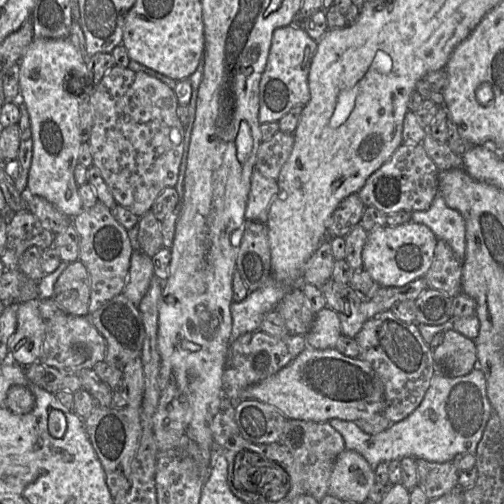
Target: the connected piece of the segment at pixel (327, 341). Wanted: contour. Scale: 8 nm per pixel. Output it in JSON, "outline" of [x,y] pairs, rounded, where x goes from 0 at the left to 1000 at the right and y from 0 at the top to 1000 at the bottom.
{"outline":[[[639,611],[625,623],[617,653],[605,665],[609,687],[647,694],[667,688],[677,667],[677,643],[671,623],[655,611]]]}

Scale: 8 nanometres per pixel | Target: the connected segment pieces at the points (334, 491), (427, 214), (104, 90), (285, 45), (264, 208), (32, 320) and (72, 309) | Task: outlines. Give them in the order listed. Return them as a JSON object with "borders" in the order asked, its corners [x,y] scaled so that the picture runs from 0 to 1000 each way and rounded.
{"borders":[[[[683,891],[671,905],[655,950],[653,980],[681,996],[718,998],[744,962],[742,929],[706,895]]],[[[875,385],[863,389],[847,417],[817,421],[815,438],[847,448],[867,474],[885,478],[917,526],[925,502],[923,437],[887,409]]],[[[226,129],[179,185],[177,204],[187,236],[175,280],[185,327],[198,337],[232,405],[280,431],[300,417],[306,399],[327,373],[347,371],[353,359],[367,256],[351,228],[351,190],[343,177],[312,155]]],[[[573,50],[544,62],[514,171],[516,246],[552,242],[579,214],[603,212],[613,202],[611,149],[629,95],[631,83],[621,79],[599,54],[585,56]]],[[[504,337],[498,351],[498,373],[486,419],[488,437],[528,444],[536,409],[554,381],[550,357],[522,349]]],[[[73,595],[34,607],[34,649],[16,679],[18,708],[44,726],[75,718],[89,667],[89,635],[75,617]]],[[[161,518],[133,526],[109,560],[103,593],[129,621],[177,625],[179,548]]]]}

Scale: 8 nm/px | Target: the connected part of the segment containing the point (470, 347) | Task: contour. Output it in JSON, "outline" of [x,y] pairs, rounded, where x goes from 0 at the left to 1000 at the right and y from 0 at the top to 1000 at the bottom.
{"outline":[[[901,655],[879,659],[877,679],[857,692],[865,740],[897,750],[933,740],[946,718],[940,675]]]}

